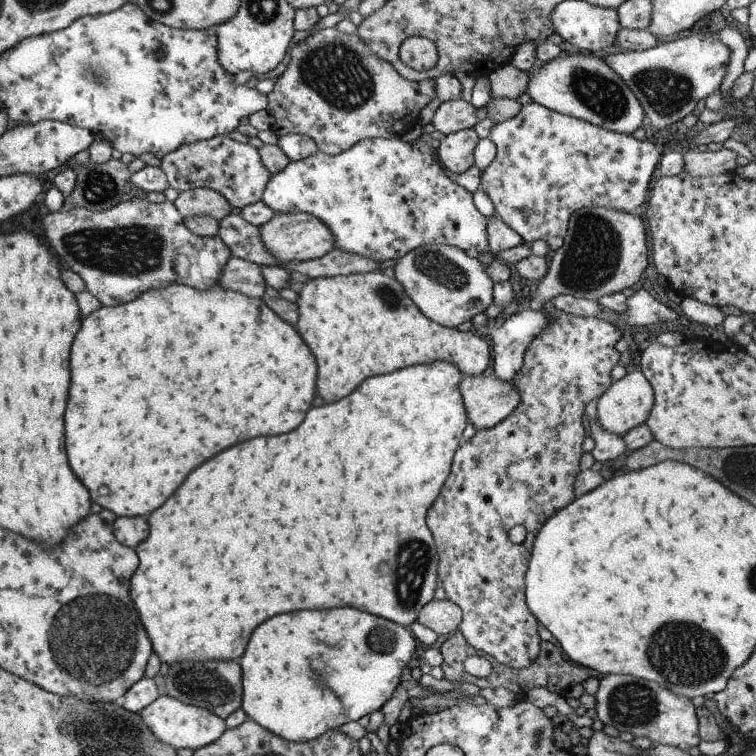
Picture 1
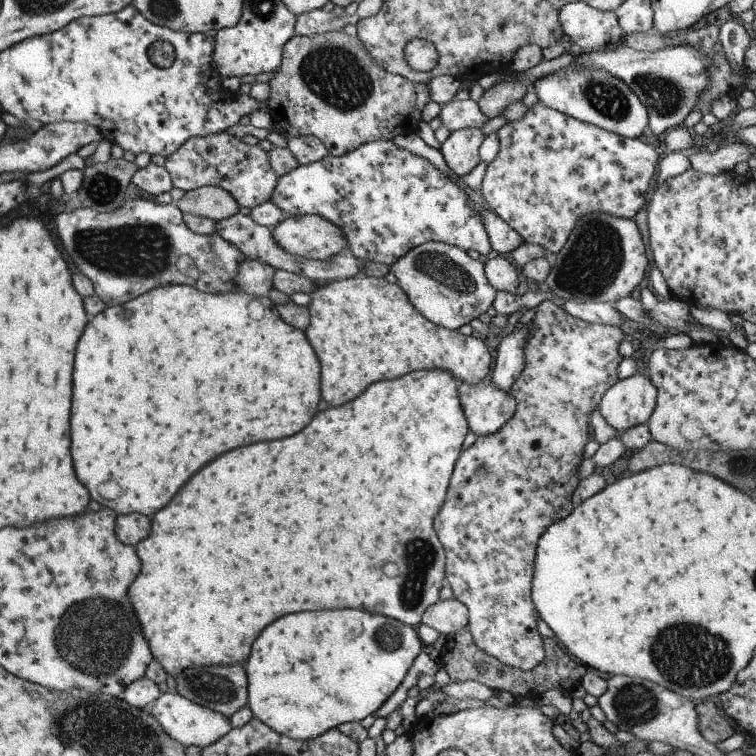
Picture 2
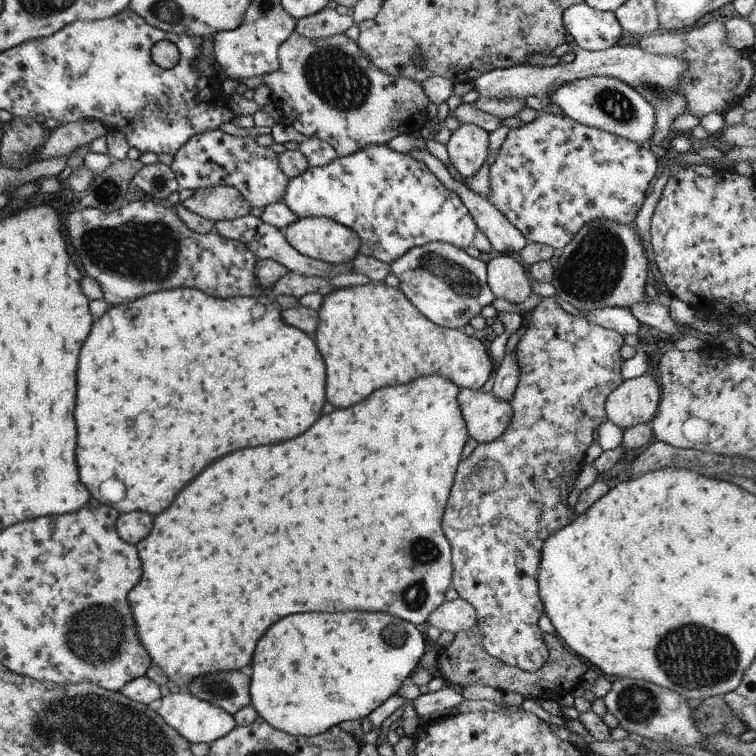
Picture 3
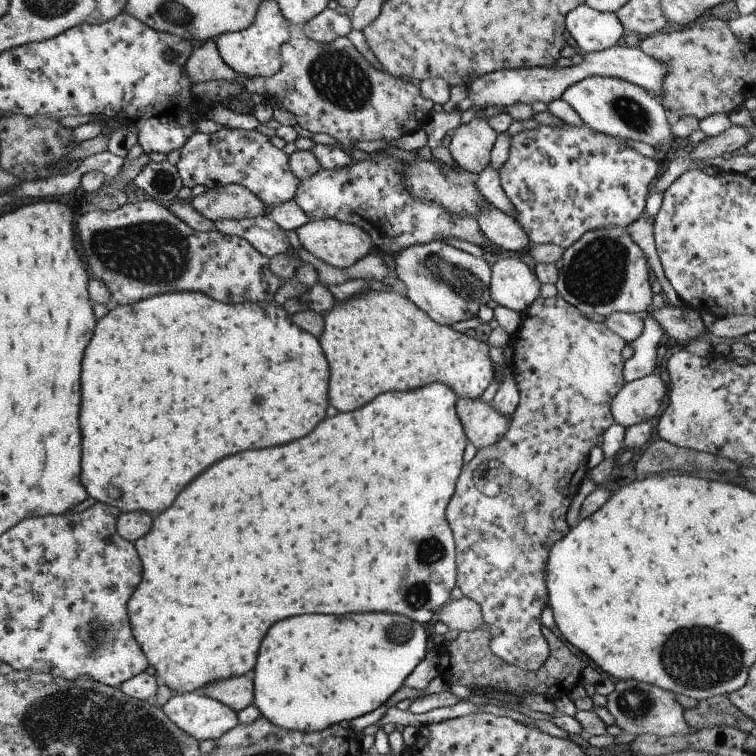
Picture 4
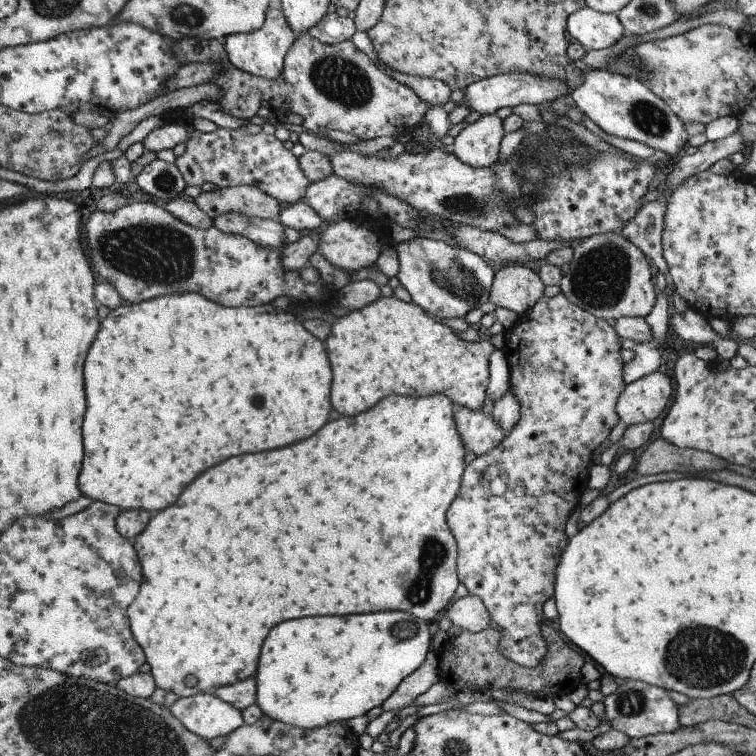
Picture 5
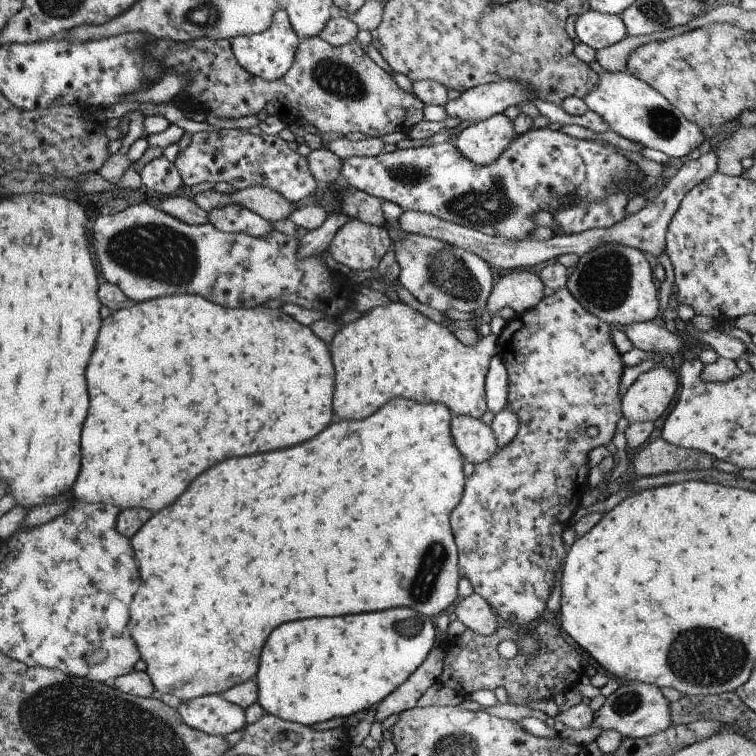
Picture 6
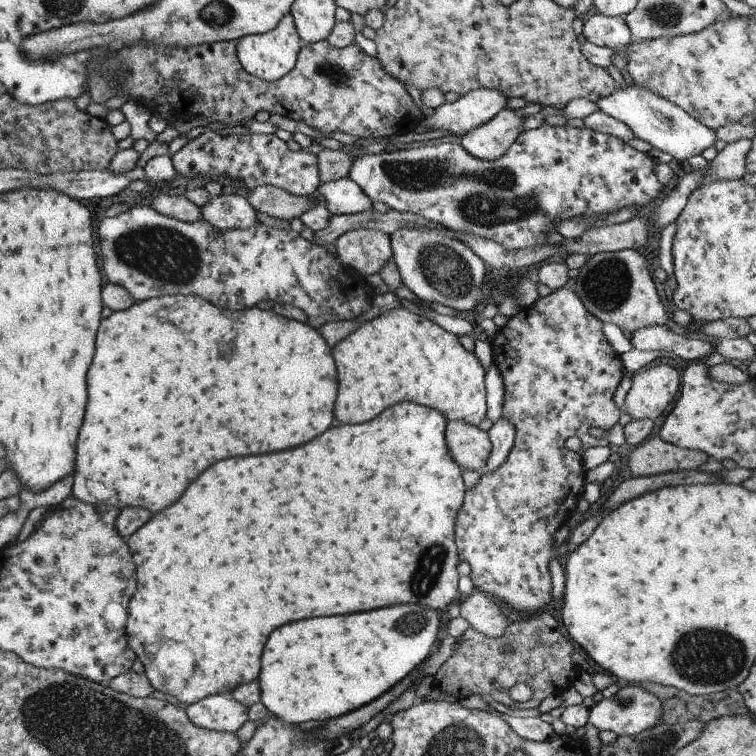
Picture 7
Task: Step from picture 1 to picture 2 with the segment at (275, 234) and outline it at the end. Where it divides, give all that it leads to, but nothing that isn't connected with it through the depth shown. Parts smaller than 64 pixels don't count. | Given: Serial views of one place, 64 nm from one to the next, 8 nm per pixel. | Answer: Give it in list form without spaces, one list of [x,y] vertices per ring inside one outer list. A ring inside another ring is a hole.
[[[285,216],[271,232],[277,246],[293,256],[322,261],[347,251],[341,230],[321,216]]]

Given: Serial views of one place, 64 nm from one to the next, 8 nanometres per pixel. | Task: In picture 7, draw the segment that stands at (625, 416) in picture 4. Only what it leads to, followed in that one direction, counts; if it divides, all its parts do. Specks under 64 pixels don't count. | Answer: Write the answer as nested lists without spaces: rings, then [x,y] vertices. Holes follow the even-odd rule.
[[[649,364],[631,375],[631,382],[620,407],[633,420],[659,418],[679,390],[677,371],[669,365]]]

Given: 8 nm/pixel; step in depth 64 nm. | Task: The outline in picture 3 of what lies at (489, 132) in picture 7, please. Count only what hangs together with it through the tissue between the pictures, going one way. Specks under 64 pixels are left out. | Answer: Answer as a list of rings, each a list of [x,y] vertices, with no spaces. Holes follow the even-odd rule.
[[[461,124],[442,146],[444,158],[459,177],[473,176],[487,158],[489,132],[475,124]]]

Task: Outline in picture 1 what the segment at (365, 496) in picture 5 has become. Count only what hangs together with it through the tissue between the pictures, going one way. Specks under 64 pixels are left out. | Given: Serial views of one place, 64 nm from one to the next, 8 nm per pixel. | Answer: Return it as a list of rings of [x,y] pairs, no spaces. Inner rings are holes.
[[[431,362],[431,364],[422,364],[417,366],[409,366],[409,368],[401,368],[401,370],[395,370],[393,374],[385,374],[385,376],[373,376],[373,378],[367,378],[361,386],[357,386],[357,390],[353,390],[353,394],[333,402],[333,404],[323,404],[319,408],[309,408],[301,426],[297,426],[295,430],[291,430],[289,434],[281,434],[281,436],[259,436],[259,438],[251,438],[251,440],[245,440],[243,444],[237,444],[237,446],[231,446],[227,450],[223,450],[221,454],[213,456],[211,460],[203,462],[201,466],[197,466],[195,470],[191,470],[185,480],[181,482],[181,486],[157,508],[153,510],[153,514],[147,518],[147,526],[149,526],[149,534],[147,538],[137,544],[134,547],[134,551],[137,554],[139,560],[139,566],[137,570],[131,575],[128,591],[129,598],[134,604],[134,608],[138,612],[138,617],[141,621],[141,626],[143,626],[146,632],[147,638],[149,639],[152,652],[154,652],[159,658],[160,662],[164,665],[169,666],[169,664],[175,664],[175,662],[185,662],[185,660],[191,660],[191,662],[207,662],[207,661],[217,661],[217,660],[235,660],[241,656],[245,644],[247,644],[247,638],[251,634],[251,630],[267,620],[269,616],[275,616],[275,614],[283,614],[283,612],[293,612],[293,610],[321,610],[321,608],[339,608],[339,606],[351,606],[351,608],[357,608],[357,610],[365,610],[369,614],[375,614],[375,616],[384,618],[391,622],[395,622],[399,626],[408,628],[410,624],[415,622],[419,610],[427,604],[431,599],[433,599],[433,592],[435,591],[435,586],[437,586],[437,548],[435,548],[435,542],[433,542],[433,536],[429,532],[427,522],[427,513],[429,506],[433,506],[433,500],[439,496],[439,490],[443,486],[443,482],[449,474],[451,463],[453,460],[453,455],[455,450],[459,448],[459,442],[461,441],[461,434],[465,428],[467,422],[467,415],[465,414],[465,407],[463,406],[463,400],[461,400],[461,395],[459,394],[459,382],[463,375],[453,364],[449,362]]]

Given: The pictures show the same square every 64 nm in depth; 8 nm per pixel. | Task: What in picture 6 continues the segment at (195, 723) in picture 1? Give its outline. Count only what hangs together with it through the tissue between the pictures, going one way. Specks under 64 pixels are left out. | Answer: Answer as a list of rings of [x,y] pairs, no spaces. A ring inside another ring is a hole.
[[[219,694],[198,696],[192,701],[180,702],[176,710],[189,728],[209,736],[223,736],[242,729],[246,724],[244,709],[227,702]]]

